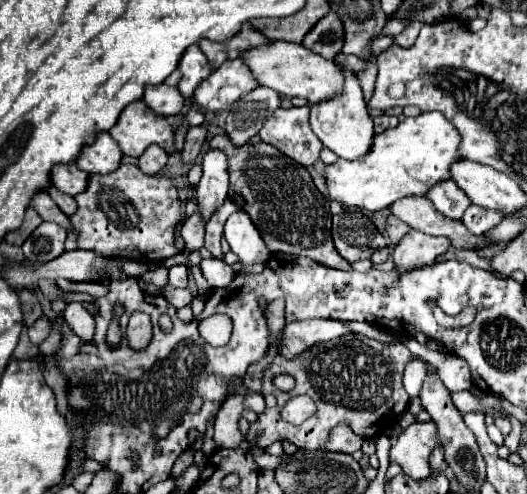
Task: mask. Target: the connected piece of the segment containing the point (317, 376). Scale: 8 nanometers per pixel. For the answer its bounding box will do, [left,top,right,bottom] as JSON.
[246,337,410,449]

